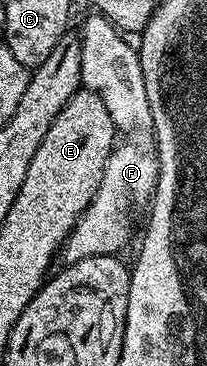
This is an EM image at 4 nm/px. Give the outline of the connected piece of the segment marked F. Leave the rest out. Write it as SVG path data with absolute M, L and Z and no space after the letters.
M129 138L126 144L118 143L113 153L107 158L107 166L103 170L103 182L99 182L99 190L87 206L87 210L73 227L69 237L61 246L60 259L66 265L79 262L88 256L112 256L120 253L120 248L129 240L133 228L129 225L133 208L140 204L148 205L157 188L157 150L152 143L141 138Z

